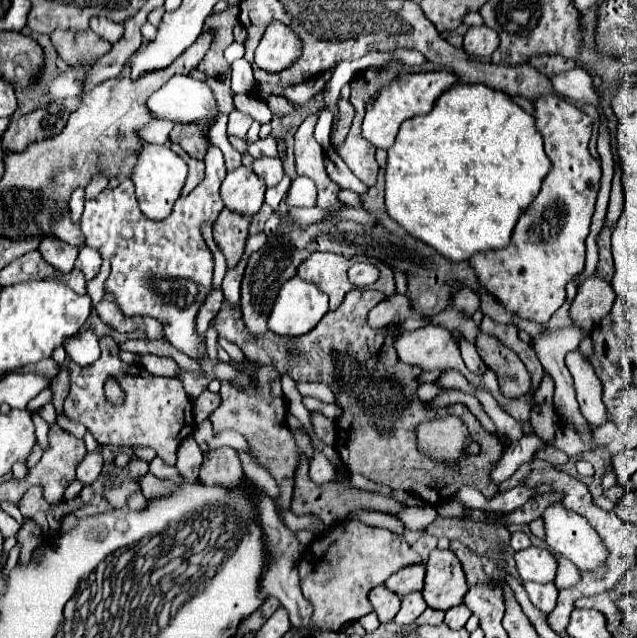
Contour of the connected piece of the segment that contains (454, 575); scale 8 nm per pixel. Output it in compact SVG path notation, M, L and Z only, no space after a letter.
M435 548L429 554L425 568L427 576L421 594L427 606L443 612L453 606L459 606L469 590L459 558L451 550Z

